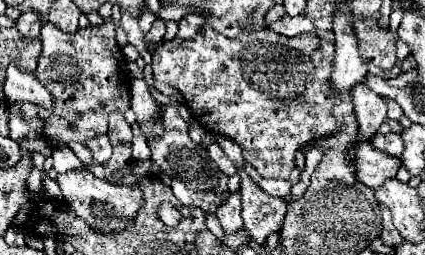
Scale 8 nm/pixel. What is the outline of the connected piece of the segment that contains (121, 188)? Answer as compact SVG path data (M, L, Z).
M69 171L57 175L57 183L69 209L87 225L91 225L91 229L101 229L101 233L119 233L119 229L131 227L137 211L143 205L143 193L139 185L111 185L95 177L91 171Z

